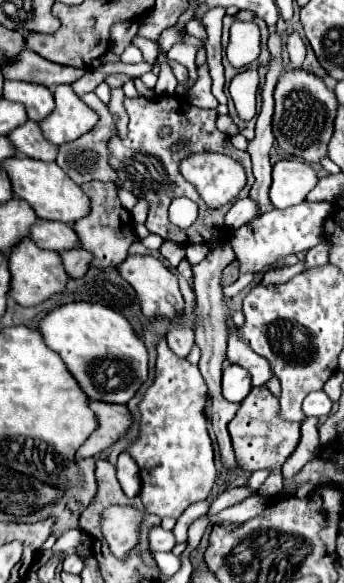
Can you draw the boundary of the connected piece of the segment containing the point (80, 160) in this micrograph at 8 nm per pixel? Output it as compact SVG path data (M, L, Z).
M85 93L81 99L99 115L99 123L97 123L97 125L93 127L93 131L89 131L87 135L83 135L83 137L79 137L79 139L75 139L75 141L63 143L63 145L59 147L57 165L59 165L77 185L83 185L83 183L93 181L93 179L115 183L115 179L119 179L119 175L115 175L115 169L113 169L111 163L109 163L109 147L107 147L107 143L109 143L111 137L115 135L117 117L109 111L109 107L107 107L95 93Z

